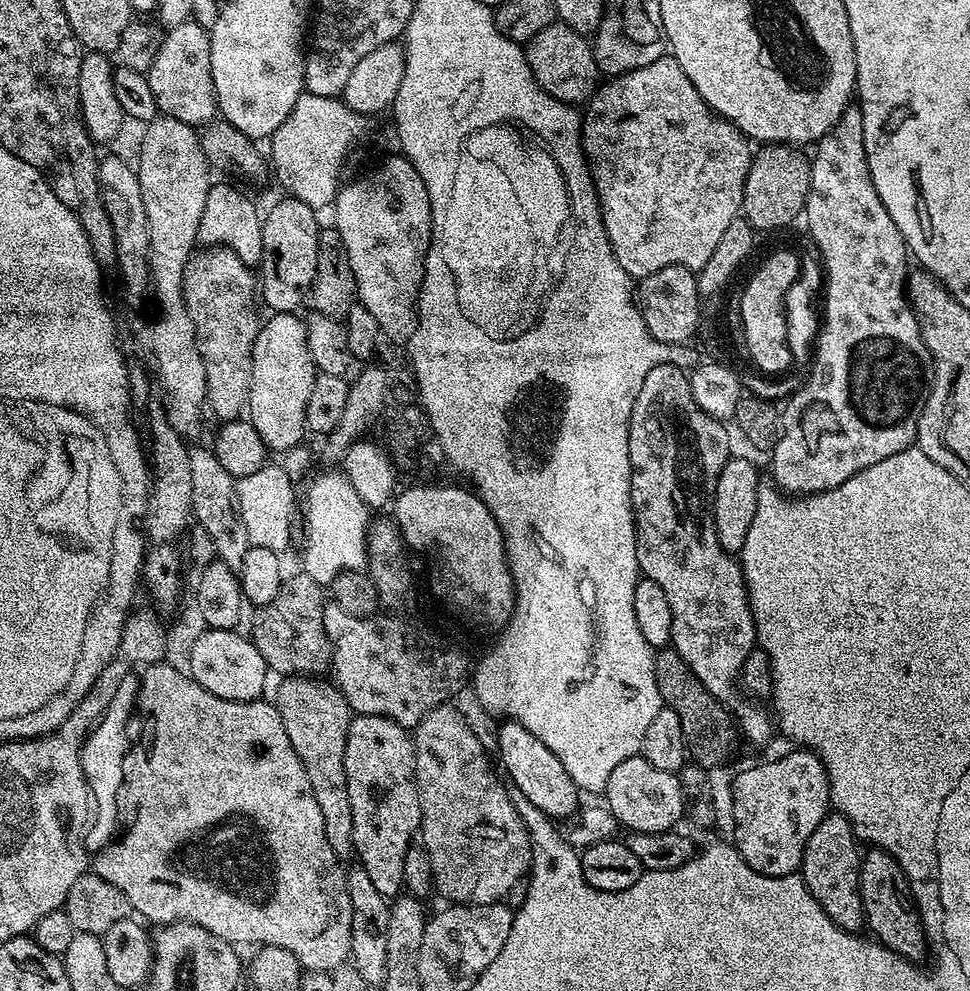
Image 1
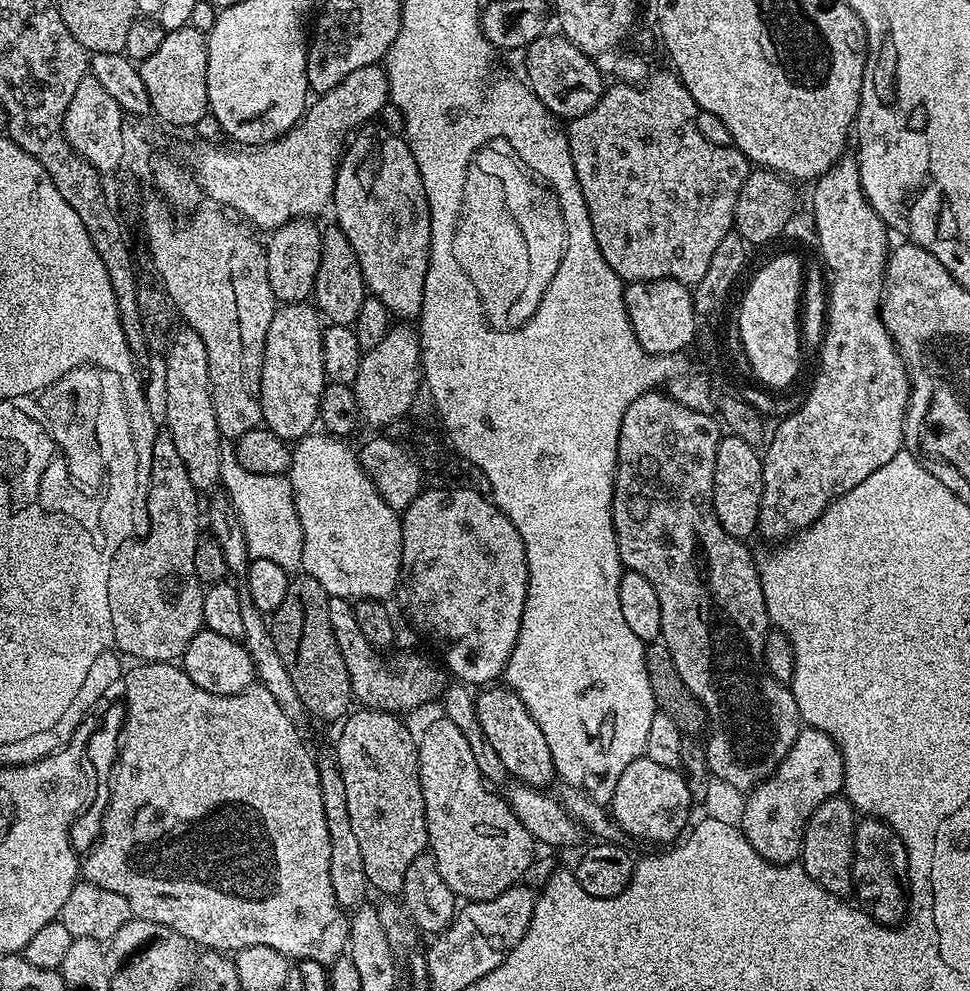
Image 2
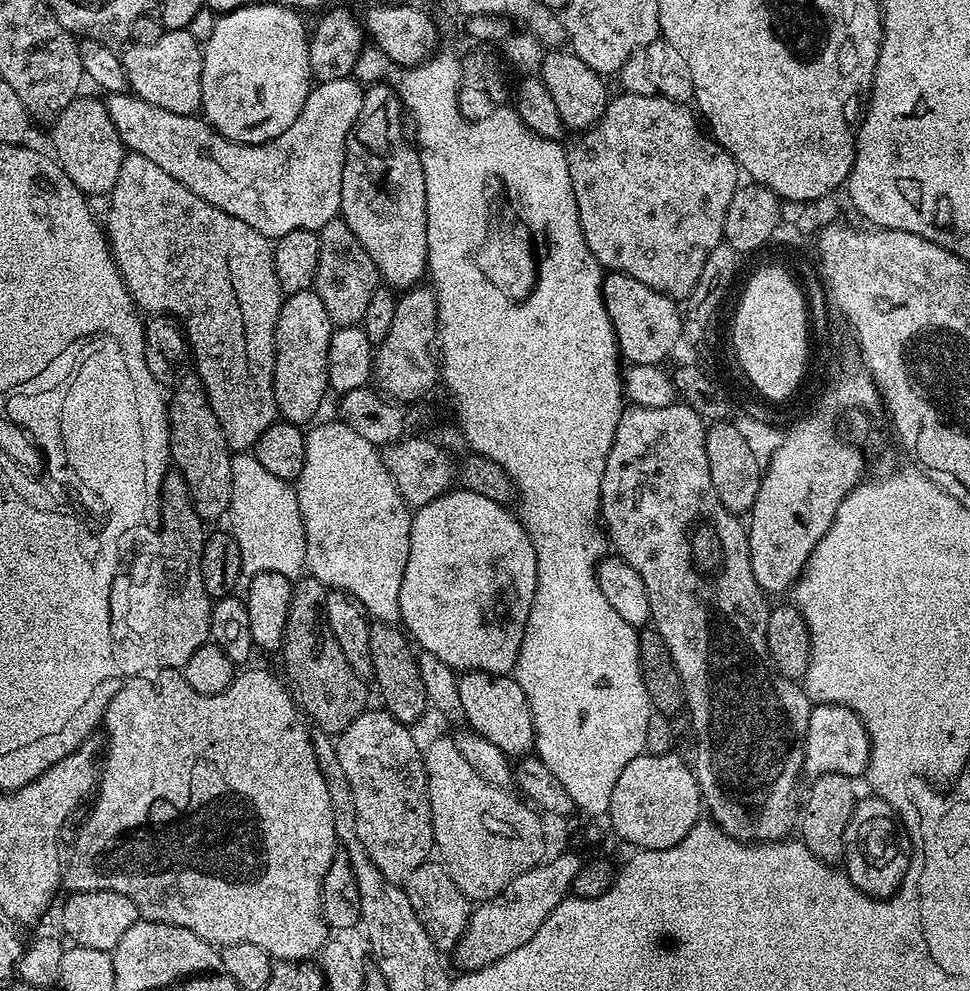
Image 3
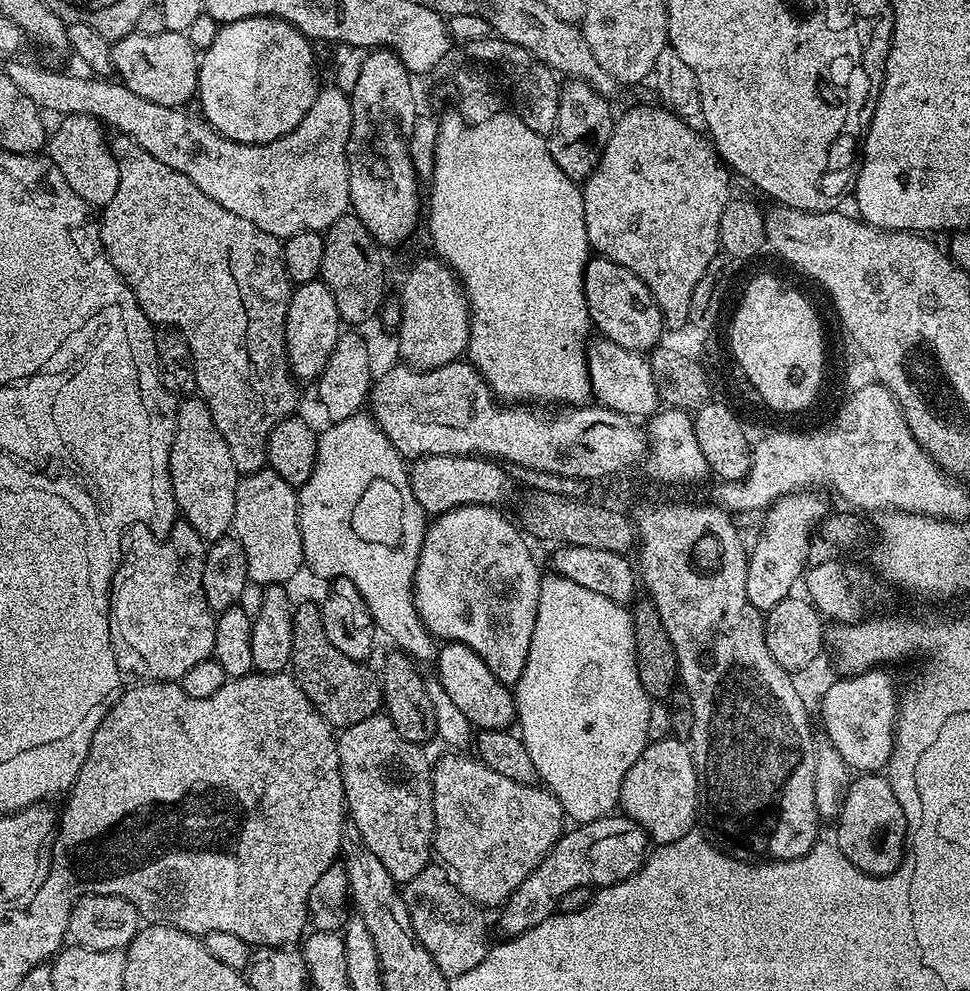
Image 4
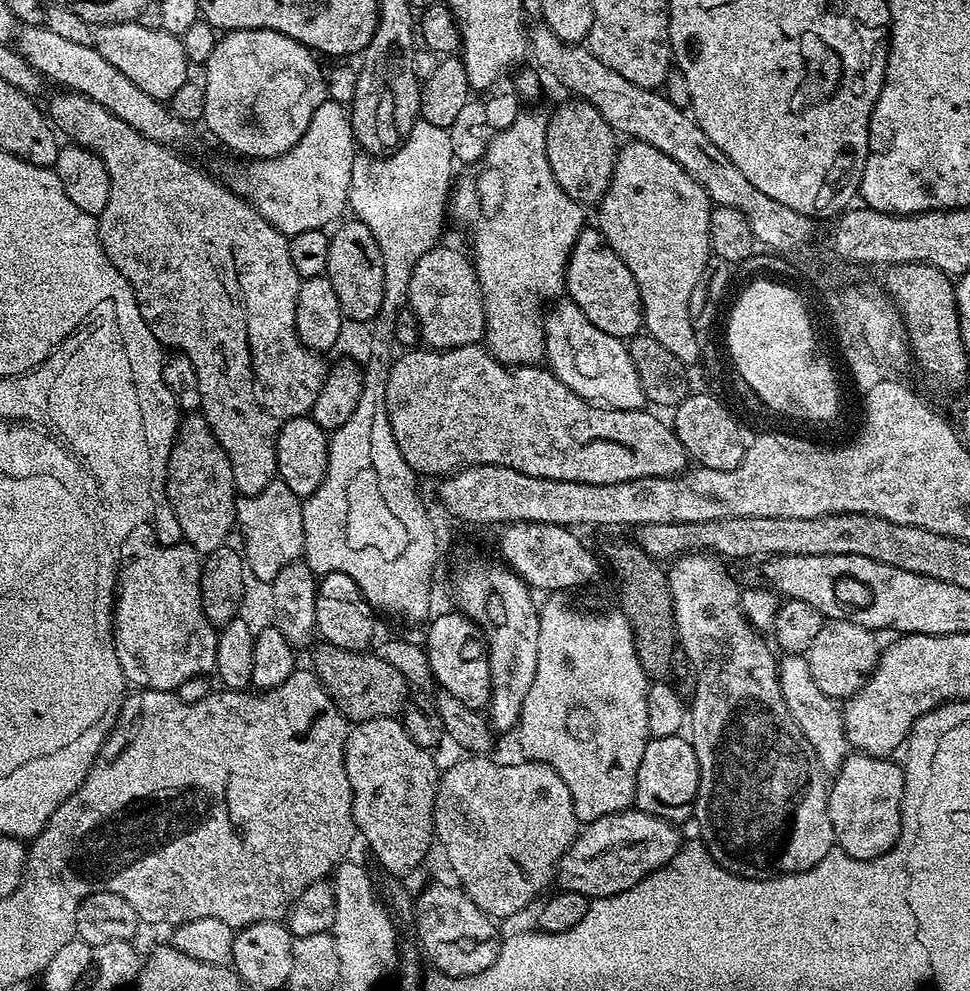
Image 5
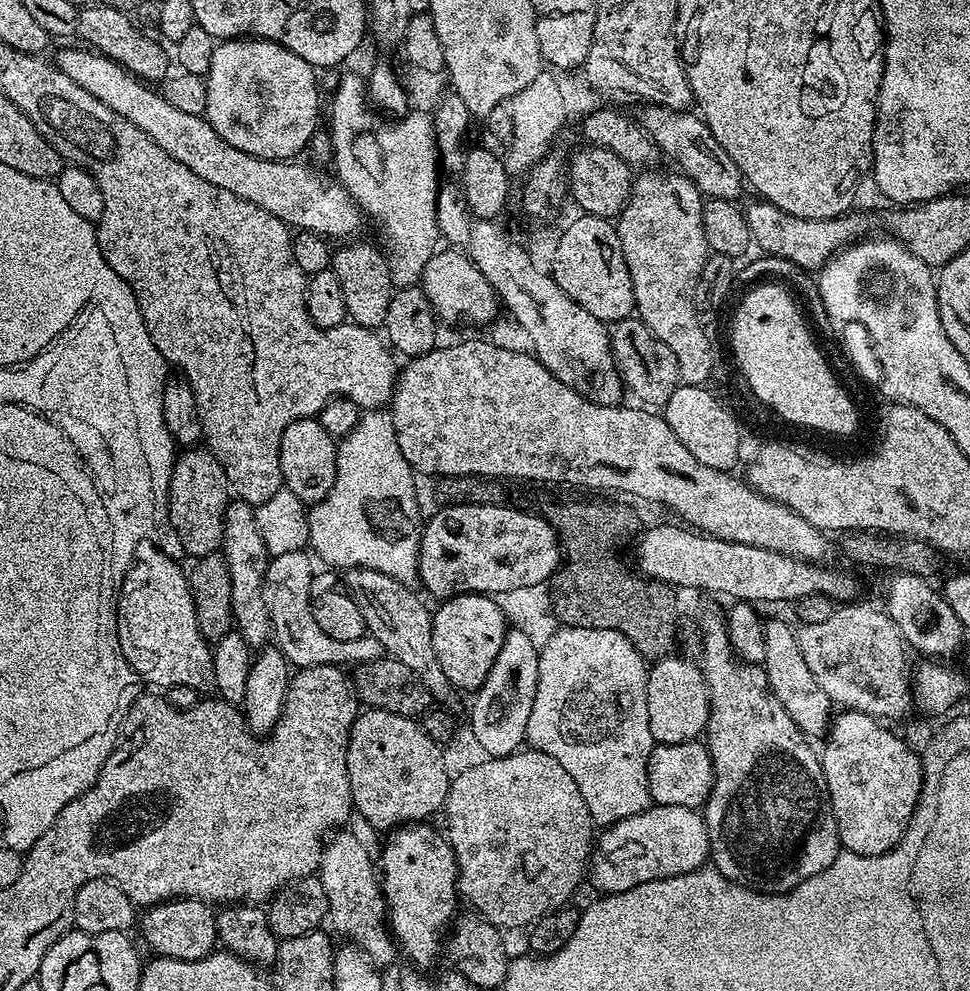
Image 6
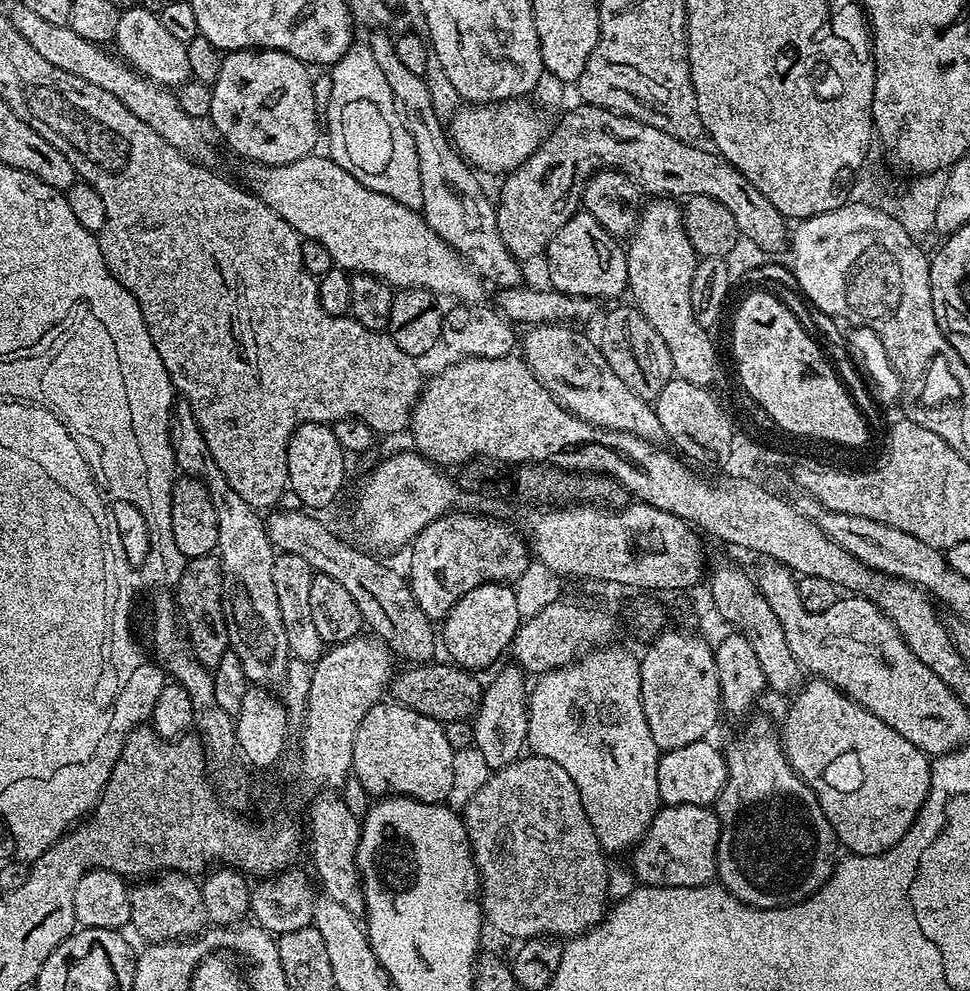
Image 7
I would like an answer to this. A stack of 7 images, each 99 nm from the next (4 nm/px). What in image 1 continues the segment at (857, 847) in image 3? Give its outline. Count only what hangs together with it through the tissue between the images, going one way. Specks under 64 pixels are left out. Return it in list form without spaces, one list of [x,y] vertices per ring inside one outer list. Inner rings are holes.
[[[873,847],[867,851],[860,861],[860,897],[867,931],[891,952],[905,956],[909,962],[916,962],[926,956],[926,933],[916,901],[912,899],[912,887],[908,885],[900,863],[889,852]]]

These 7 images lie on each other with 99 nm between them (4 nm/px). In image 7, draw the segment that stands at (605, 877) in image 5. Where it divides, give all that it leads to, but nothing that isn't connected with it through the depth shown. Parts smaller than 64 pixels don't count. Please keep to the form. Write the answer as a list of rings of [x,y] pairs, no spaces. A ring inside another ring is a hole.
[[[673,804],[661,807],[652,819],[644,839],[631,849],[632,864],[641,885],[650,888],[677,888],[711,884],[717,879],[716,851],[720,823],[711,807]]]

